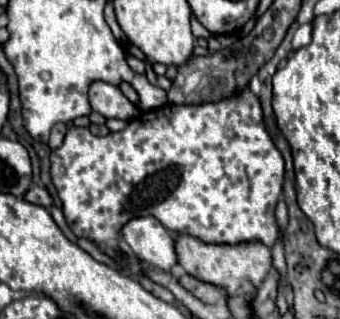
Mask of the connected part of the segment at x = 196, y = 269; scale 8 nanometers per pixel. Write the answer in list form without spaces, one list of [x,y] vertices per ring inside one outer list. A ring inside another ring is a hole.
[[[176,235],[174,239],[174,247],[176,247],[176,255],[178,255],[178,263],[186,269],[186,273],[224,287],[228,291],[228,295],[240,295],[240,293],[248,293],[254,291],[266,277],[266,273],[272,267],[272,257],[270,257],[270,249],[260,243],[260,241],[244,241],[244,243],[236,243],[236,245],[226,245],[226,243],[204,243],[192,235]]]

